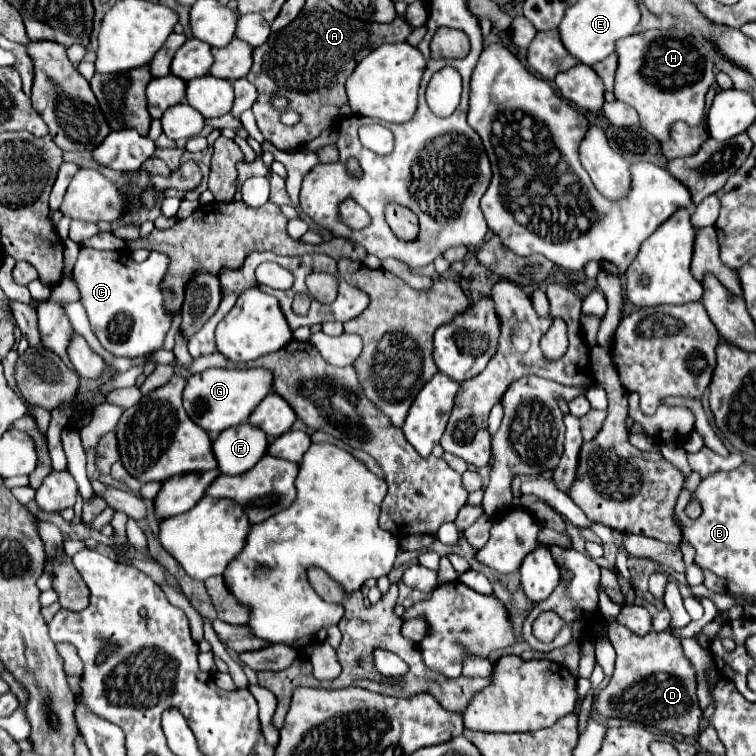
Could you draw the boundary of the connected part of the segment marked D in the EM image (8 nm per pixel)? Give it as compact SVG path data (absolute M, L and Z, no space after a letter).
M611 622L609 624L609 640L617 652L617 664L613 678L605 690L599 694L599 708L603 708L605 716L625 718L663 730L685 736L695 736L699 732L701 708L697 704L697 682L695 670L683 654L681 642L673 636L671 630L655 632L651 630L645 636L637 636L629 632L625 626Z

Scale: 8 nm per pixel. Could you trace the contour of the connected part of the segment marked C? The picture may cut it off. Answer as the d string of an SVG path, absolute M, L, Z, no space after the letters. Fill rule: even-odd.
M81 248L73 268L73 278L79 286L81 304L87 310L91 328L101 346L115 356L139 358L159 350L163 346L165 334L171 328L171 316L167 316L163 308L163 296L159 290L159 282L167 272L169 258L161 252L151 252L145 262L131 262L127 266L119 258L121 252L99 252L93 248ZM121 320L129 320L131 326L127 328L127 332L119 332L115 336L113 332L117 330L117 326L121 326Z

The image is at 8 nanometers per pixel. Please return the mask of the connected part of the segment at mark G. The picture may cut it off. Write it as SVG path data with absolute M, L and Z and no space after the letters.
M209 368L205 372L187 378L187 386L183 392L183 406L189 418L215 438L223 430L247 422L249 414L271 392L273 392L273 372L269 372L267 368L245 368L245 370Z

